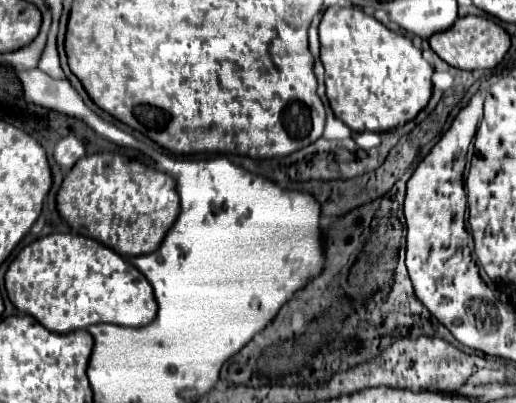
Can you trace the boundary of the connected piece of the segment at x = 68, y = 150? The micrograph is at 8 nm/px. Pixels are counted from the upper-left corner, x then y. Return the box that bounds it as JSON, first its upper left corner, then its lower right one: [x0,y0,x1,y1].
[54,135,84,169]

